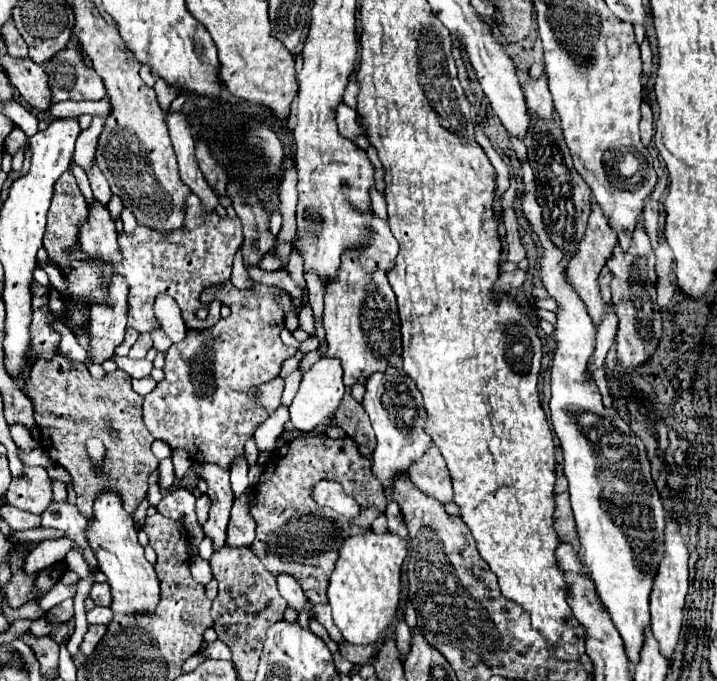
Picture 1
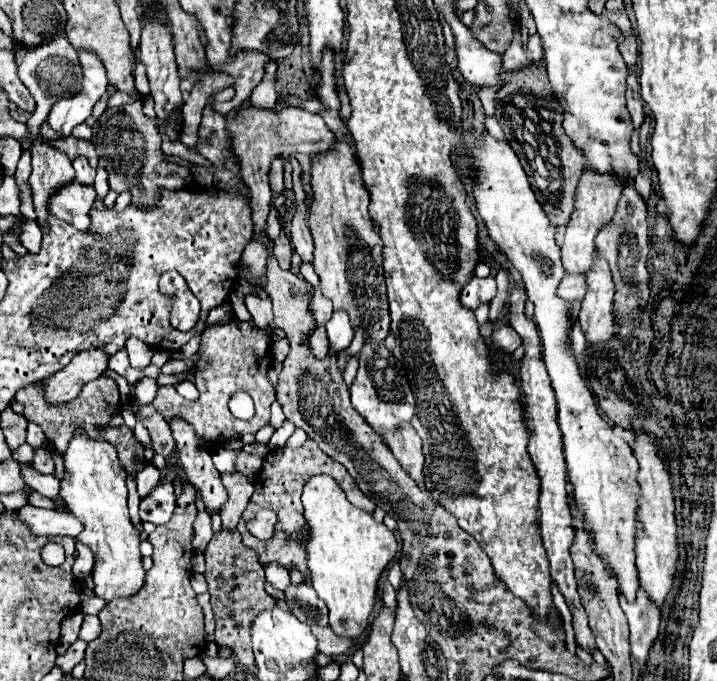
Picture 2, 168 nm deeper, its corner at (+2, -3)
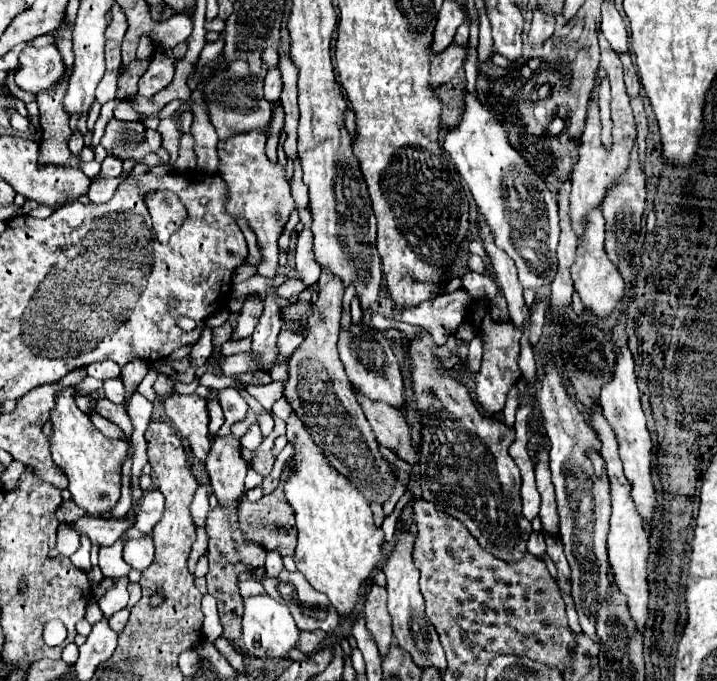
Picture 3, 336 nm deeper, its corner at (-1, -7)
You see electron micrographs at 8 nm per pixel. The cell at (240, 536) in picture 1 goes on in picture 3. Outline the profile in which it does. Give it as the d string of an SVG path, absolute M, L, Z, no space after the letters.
M217 436L213 440L205 468L211 478L211 488L221 504L231 504L243 496L247 462L241 456L241 444L235 436Z

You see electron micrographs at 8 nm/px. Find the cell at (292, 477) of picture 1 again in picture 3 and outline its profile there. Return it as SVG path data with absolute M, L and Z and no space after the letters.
M279 484L279 488L273 494L263 496L259 502L249 502L243 498L243 502L239 504L239 526L249 540L261 544L265 550L277 550L281 556L293 556L295 514L291 512L291 506L287 504L287 500L283 500L283 484Z

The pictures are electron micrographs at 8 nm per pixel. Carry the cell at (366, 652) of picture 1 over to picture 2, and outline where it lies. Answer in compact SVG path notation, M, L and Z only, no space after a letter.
M312 628L312 634L318 638L318 644L320 644L320 652L324 652L326 656L332 656L332 658L348 658L352 654L352 650L356 648L356 644L352 640L340 640L340 636L336 636L332 632L332 628Z

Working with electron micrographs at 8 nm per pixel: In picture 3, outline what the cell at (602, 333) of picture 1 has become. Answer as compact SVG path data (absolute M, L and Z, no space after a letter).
M593 208L587 212L585 216L585 234L577 244L577 252L575 252L575 262L571 266L571 276L575 282L575 290L579 292L583 304L587 310L591 310L597 316L607 316L615 310L617 302L623 296L623 288L625 282L619 274L619 270L615 268L615 264L607 258L605 254L605 220L601 214L601 208Z

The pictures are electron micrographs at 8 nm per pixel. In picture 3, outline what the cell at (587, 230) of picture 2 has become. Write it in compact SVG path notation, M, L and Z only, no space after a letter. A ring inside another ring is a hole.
M597 24L597 38L599 38L599 48L601 48L601 60L599 60L599 68L595 74L595 86L591 90L591 100L589 100L589 108L587 108L587 120L585 120L585 130L579 138L579 160L573 166L571 172L571 218L573 218L573 228L577 236L583 236L583 216L587 214L587 210L595 208L601 204L603 200L603 192L607 190L607 184L611 184L611 180L615 180L615 176L621 176L627 170L627 160L629 160L629 152L635 144L635 120L633 120L633 112L629 106L629 96L625 94L625 84L623 84L623 66L619 56L615 54L615 50L609 46L609 42L605 40L603 32L599 30ZM609 78L611 84L611 120L613 120L613 130L611 130L611 146L603 146L601 142L601 120L599 120L599 84L601 80Z

